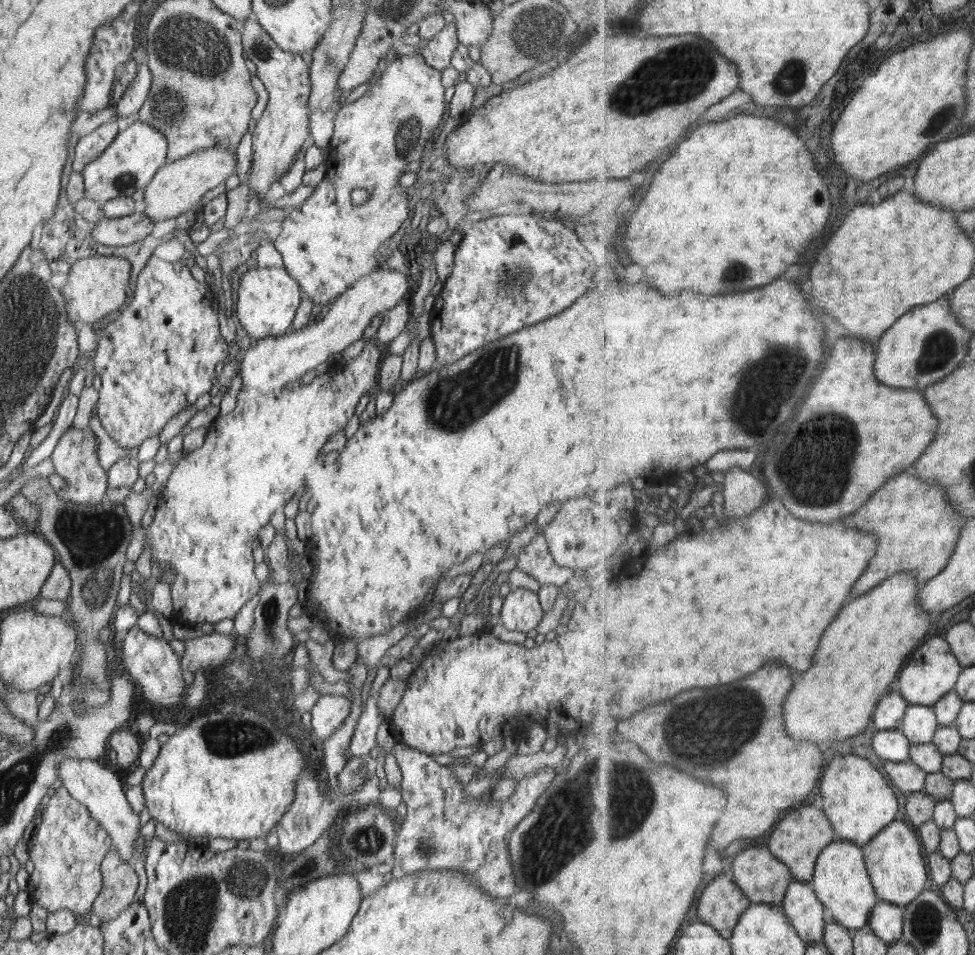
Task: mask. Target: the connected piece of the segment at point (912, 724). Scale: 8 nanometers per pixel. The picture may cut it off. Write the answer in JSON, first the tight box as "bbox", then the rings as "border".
{"bbox":[902,705,940,744],"border":[[[912,705],[902,727],[913,744],[935,743],[940,728],[939,715],[934,707]]]}

